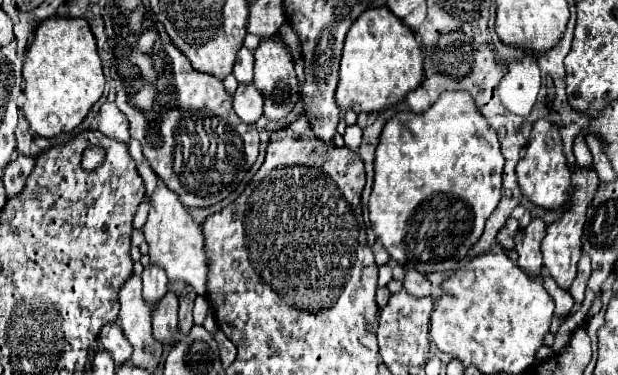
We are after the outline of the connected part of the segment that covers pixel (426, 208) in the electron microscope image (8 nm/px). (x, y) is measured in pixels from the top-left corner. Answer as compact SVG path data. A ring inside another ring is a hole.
M444 91L438 101L424 113L396 113L386 127L382 129L380 135L380 143L376 149L376 161L374 161L374 187L372 187L372 195L370 195L370 223L372 229L376 233L376 237L382 241L382 245L386 247L386 251L390 253L390 257L400 263L404 269L416 269L420 273L432 273L432 271L452 271L454 263L458 263L460 259L466 257L468 249L480 239L486 219L492 215L492 211L496 209L498 201L500 201L500 187L502 187L502 167L504 167L504 157L500 153L500 141L496 131L488 125L488 121L484 119L484 115L480 113L480 109L476 107L472 95L468 91Z

